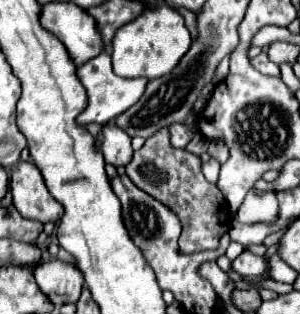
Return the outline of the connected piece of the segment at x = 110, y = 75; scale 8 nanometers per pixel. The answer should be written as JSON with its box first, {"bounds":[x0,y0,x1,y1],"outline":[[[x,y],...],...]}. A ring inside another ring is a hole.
{"bounds":[77,52,149,124],"outline":[[[101,52],[97,58],[85,62],[83,66],[79,66],[77,68],[77,76],[79,76],[79,80],[85,86],[87,96],[89,96],[89,106],[79,116],[81,124],[91,124],[91,122],[107,124],[107,122],[111,122],[121,112],[125,112],[133,104],[137,104],[137,100],[143,96],[145,86],[149,82],[145,78],[121,78],[121,76],[117,76],[113,72],[113,68],[111,68],[111,56],[109,56],[109,52]]]}

